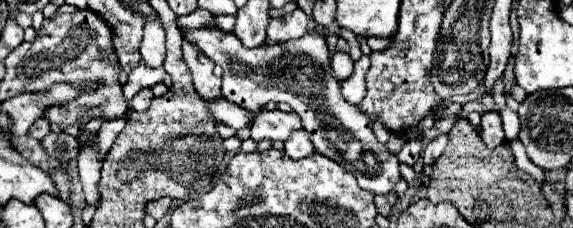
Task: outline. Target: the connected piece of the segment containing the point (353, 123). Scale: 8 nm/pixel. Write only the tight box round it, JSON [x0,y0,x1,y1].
[183,29,401,195]

